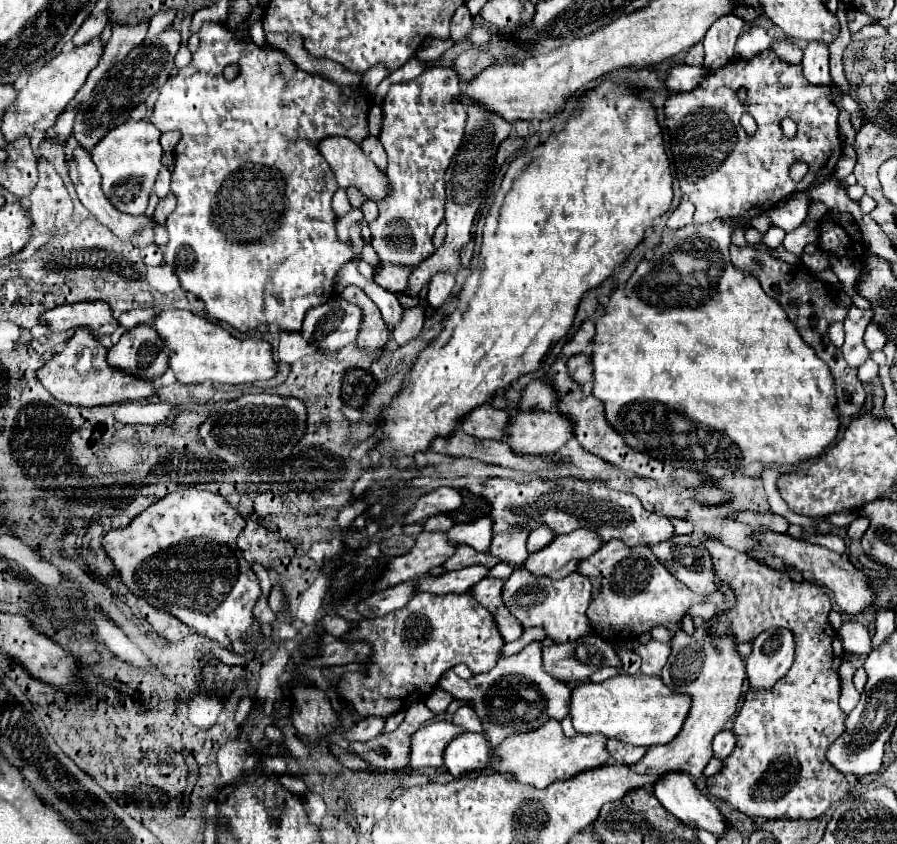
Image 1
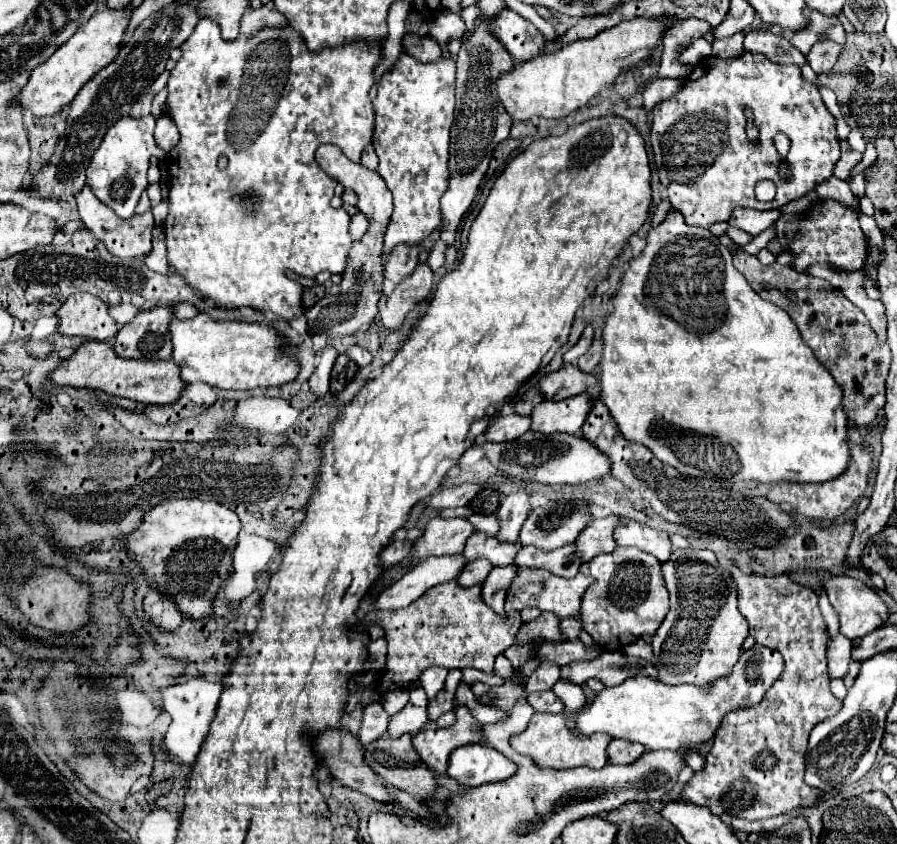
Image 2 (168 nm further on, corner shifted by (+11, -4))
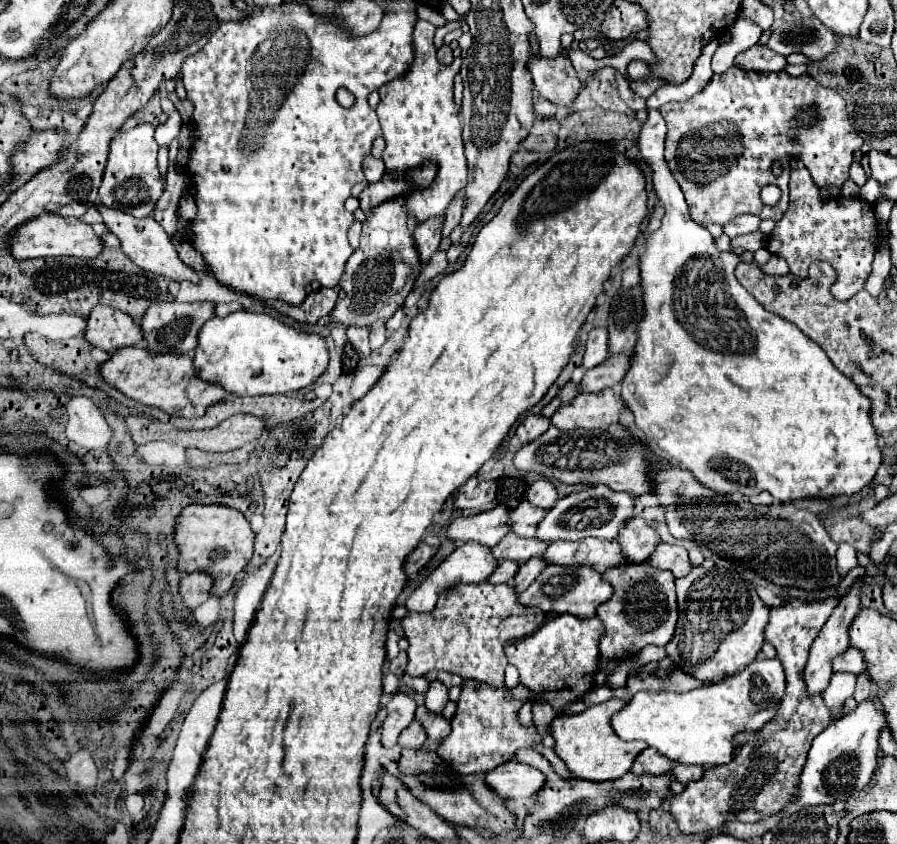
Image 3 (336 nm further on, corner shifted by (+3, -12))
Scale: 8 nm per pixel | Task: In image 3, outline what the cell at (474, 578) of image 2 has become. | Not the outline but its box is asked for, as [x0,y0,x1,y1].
[489,560,519,584]

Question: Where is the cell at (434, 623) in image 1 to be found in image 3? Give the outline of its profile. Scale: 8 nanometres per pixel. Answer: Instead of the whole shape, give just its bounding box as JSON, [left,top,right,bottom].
[401,584,547,688]

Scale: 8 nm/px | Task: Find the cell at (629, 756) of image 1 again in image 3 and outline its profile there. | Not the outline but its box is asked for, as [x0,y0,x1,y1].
[633,748,673,776]

